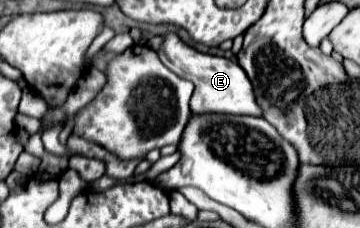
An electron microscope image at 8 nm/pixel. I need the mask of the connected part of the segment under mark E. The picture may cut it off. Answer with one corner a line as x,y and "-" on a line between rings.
164,33
162,35
162,45
156,51
160,61
172,69
178,77
192,81
194,83
194,95
190,99
190,109
192,113
230,113
230,115
262,115
260,107
256,105
254,99
254,89
252,83
248,81
244,69
226,59
226,57
216,57
208,53
200,53
192,47
188,47
176,33

